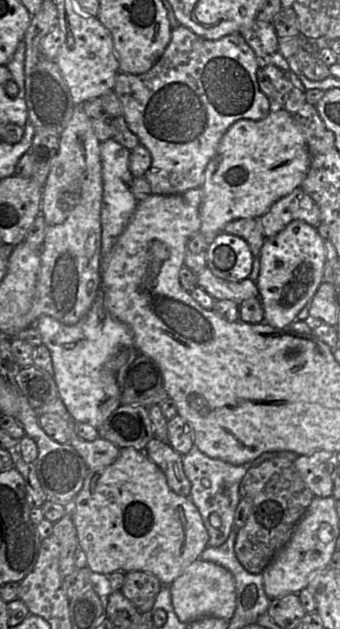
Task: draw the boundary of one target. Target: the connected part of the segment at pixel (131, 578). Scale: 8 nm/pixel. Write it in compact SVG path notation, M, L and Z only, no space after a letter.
M129 571L125 573L120 591L139 612L144 613L152 609L161 588L162 583L155 575L145 571Z

